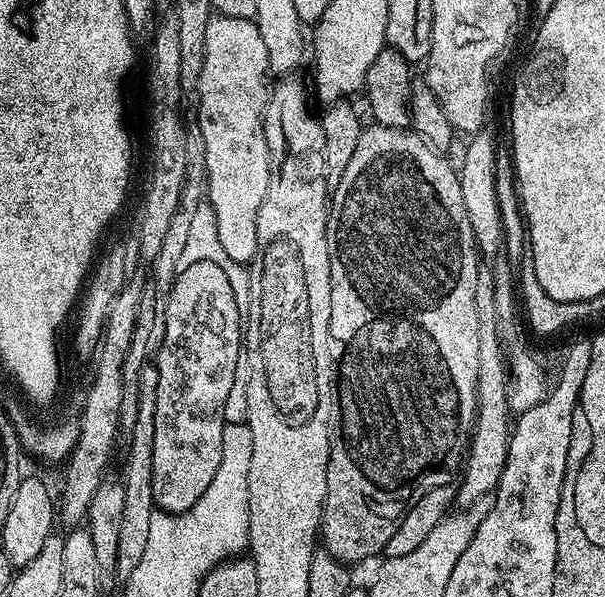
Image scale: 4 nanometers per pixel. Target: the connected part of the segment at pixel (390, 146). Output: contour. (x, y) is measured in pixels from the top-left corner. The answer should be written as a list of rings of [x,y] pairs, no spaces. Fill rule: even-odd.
[[[369,124],[362,129],[359,136],[359,144],[355,144],[355,152],[351,152],[351,160],[347,163],[347,168],[343,168],[343,176],[336,179],[331,190],[331,201],[329,204],[329,259],[331,260],[331,324],[329,325],[329,335],[333,337],[334,343],[339,350],[339,361],[335,366],[335,406],[339,411],[339,433],[329,444],[329,463],[327,464],[327,496],[325,497],[325,507],[321,513],[321,528],[319,531],[320,541],[323,548],[335,560],[346,564],[353,562],[365,562],[368,558],[380,555],[385,549],[387,540],[395,533],[395,528],[403,520],[403,516],[419,500],[423,500],[426,492],[431,492],[431,488],[450,485],[458,477],[463,466],[463,459],[467,454],[473,433],[473,422],[477,418],[477,377],[479,376],[479,316],[475,308],[475,288],[477,287],[477,267],[479,265],[479,249],[476,238],[473,235],[471,222],[468,220],[467,207],[463,202],[463,188],[460,187],[460,177],[455,166],[445,159],[446,155],[440,150],[434,150],[425,139],[419,137],[412,129],[406,128],[396,130],[386,126]]]

